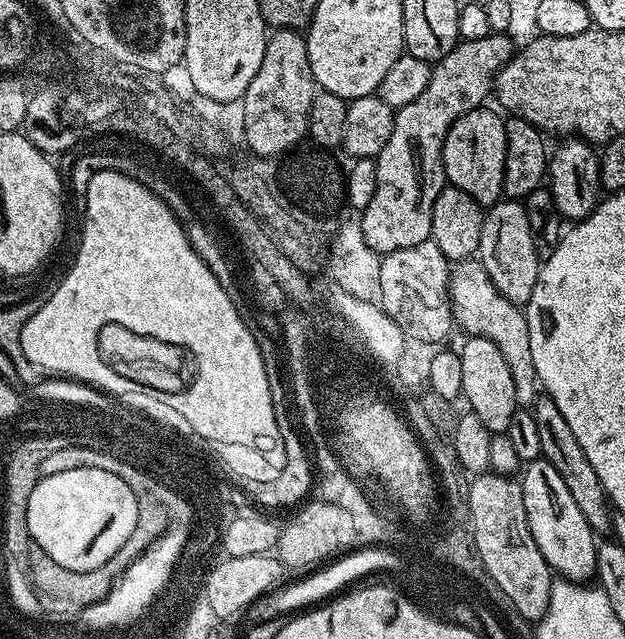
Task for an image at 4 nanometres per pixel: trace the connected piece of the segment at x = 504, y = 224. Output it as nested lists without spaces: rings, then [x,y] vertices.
[[[499,200],[483,213],[476,258],[482,263],[484,272],[488,272],[488,280],[496,284],[500,296],[525,307],[536,288],[540,259],[532,236],[532,224],[528,224],[528,212],[521,201]]]

